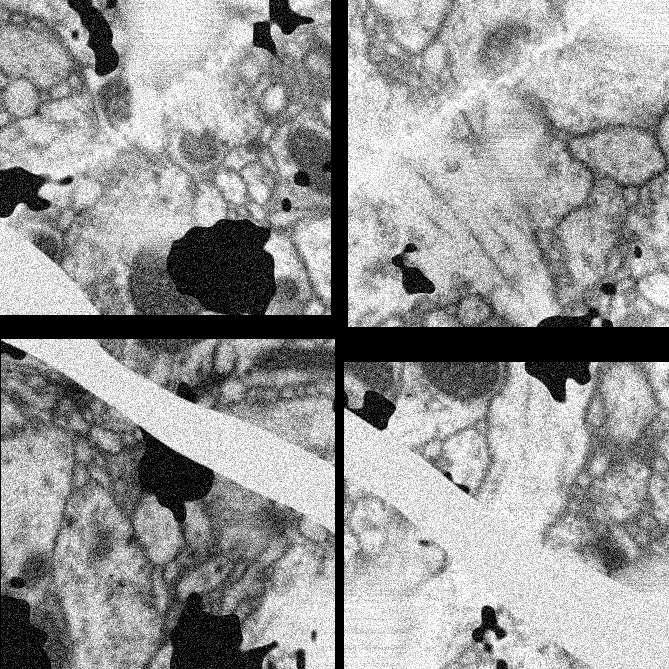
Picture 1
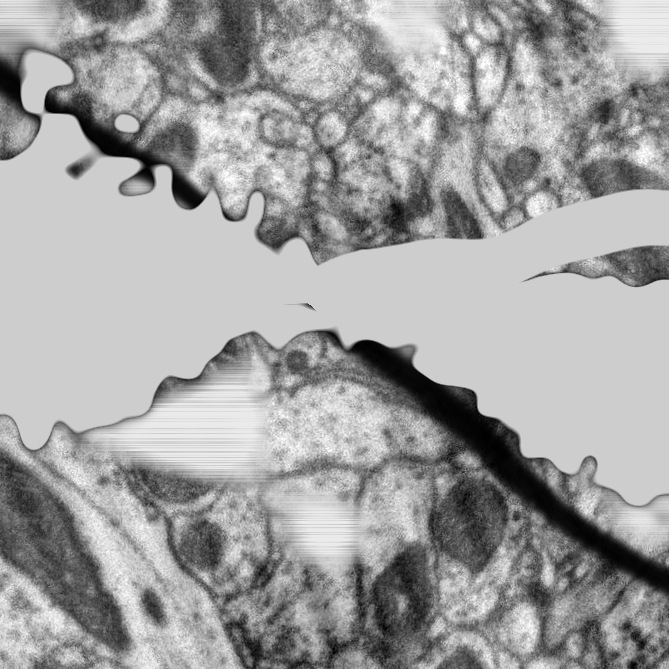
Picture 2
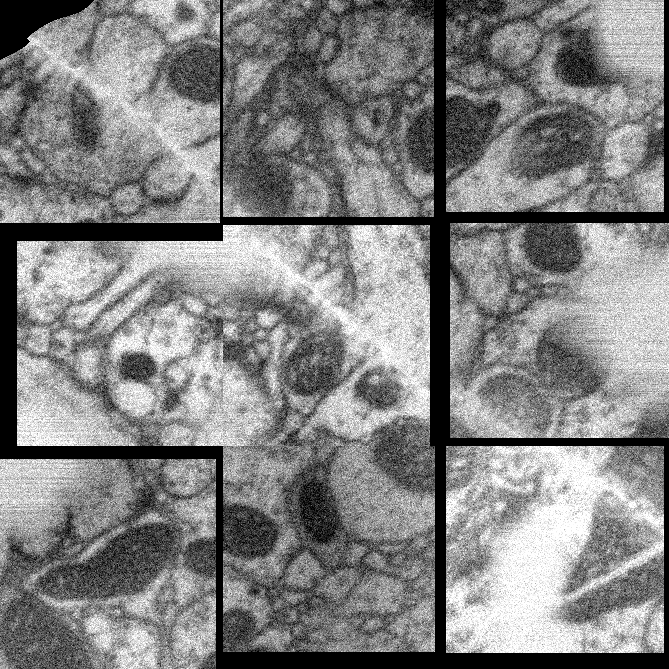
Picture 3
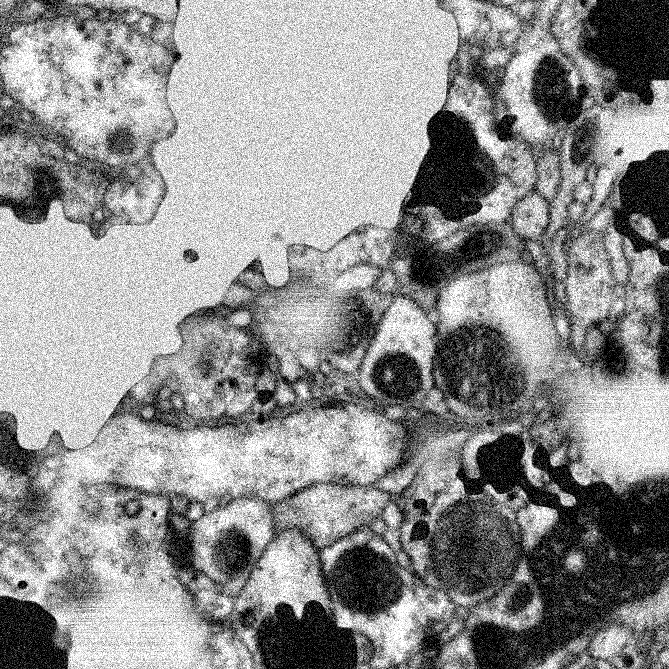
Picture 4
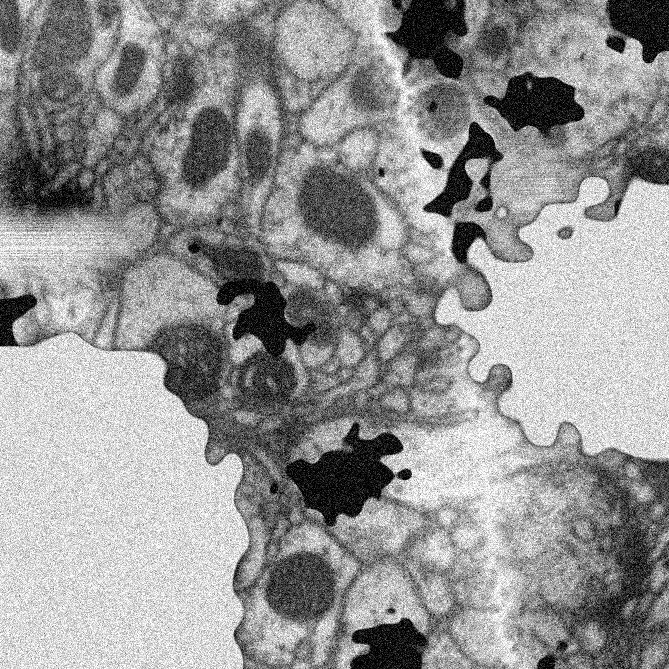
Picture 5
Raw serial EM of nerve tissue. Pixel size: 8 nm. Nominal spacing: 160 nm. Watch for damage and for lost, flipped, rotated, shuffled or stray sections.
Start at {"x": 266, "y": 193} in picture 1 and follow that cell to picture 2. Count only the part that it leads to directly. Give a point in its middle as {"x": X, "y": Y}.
{"x": 543, "y": 206}

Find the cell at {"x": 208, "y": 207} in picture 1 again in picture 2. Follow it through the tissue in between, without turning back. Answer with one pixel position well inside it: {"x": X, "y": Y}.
{"x": 497, "y": 198}

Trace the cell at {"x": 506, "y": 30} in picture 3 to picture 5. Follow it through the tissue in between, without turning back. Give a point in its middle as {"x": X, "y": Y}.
{"x": 486, "y": 638}

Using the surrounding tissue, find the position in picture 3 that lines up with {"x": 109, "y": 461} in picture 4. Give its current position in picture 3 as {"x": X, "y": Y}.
{"x": 314, "y": 77}

